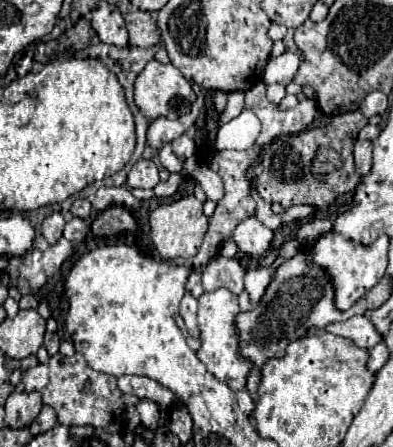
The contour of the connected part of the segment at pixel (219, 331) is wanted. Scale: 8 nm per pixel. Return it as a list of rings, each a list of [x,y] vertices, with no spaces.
[[[217,289],[211,293],[203,293],[199,297],[199,351],[197,357],[205,363],[207,369],[211,369],[211,373],[227,383],[233,391],[241,391],[245,389],[245,381],[253,369],[253,361],[241,357],[241,343],[237,337],[237,327],[235,327],[235,319],[239,313],[239,305],[237,305],[237,295],[233,295],[227,289]]]

